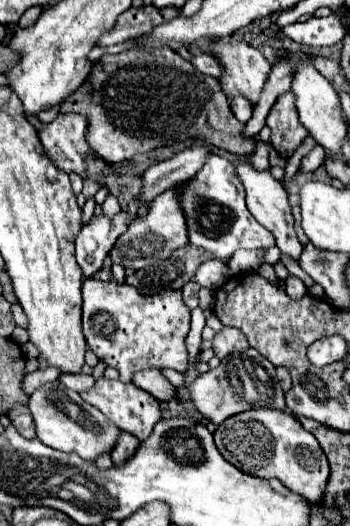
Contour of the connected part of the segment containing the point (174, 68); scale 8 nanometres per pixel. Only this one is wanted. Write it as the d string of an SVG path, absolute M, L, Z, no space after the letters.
M170 48L158 50L126 50L114 56L104 54L92 68L86 82L60 106L60 112L80 114L88 120L86 140L104 162L130 160L134 154L148 152L160 146L178 144L188 138L202 136L206 142L238 156L250 156L256 150L256 140L244 136L244 124L230 110L228 98L216 78L200 74L188 60Z

